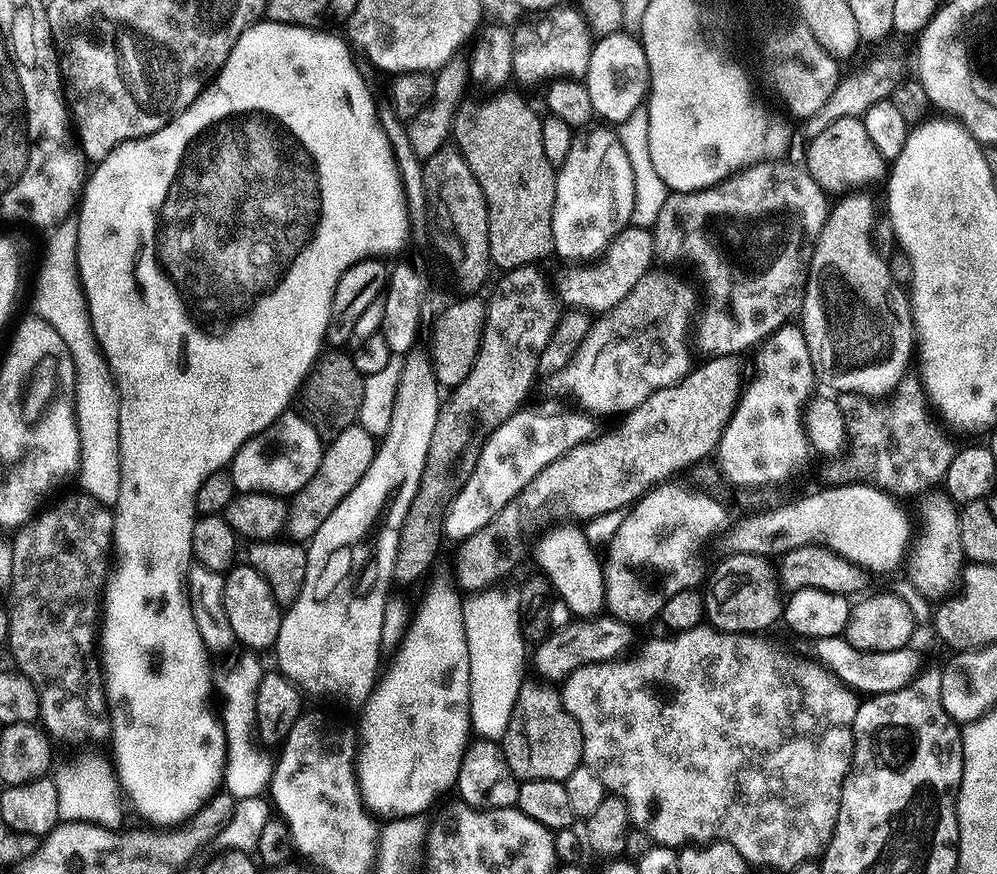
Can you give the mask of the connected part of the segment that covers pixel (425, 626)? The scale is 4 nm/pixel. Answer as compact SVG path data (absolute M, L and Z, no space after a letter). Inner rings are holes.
M436 580L432 585L429 586L428 589L424 592L424 597L420 600L420 605L417 606L416 612L411 613L410 619L404 629L404 635L400 637L399 644L396 645L394 651L391 653L392 661L388 664L388 669L386 667L379 673L378 679L372 688L371 694L369 694L369 698L365 701L362 711L360 713L360 732L358 731L358 747L356 749L356 785L360 788L360 799L363 801L364 807L368 810L369 813L373 817L381 818L380 816L384 816L383 819L385 821L389 820L403 820L405 818L416 818L421 814L419 812L424 812L427 810L428 806L442 793L442 792L452 792L456 787L456 779L459 776L459 764L463 758L463 754L465 749L470 743L470 729L472 723L470 722L470 718L468 717L468 703L470 702L470 658L468 657L468 651L466 650L466 634L464 633L464 619L462 618L462 610L464 609L462 603L462 596L459 591L451 583L443 584L442 581Z

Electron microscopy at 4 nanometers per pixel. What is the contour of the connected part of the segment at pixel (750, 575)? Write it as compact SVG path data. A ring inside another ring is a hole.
M728 554L725 560L708 576L708 589L703 589L704 616L711 627L719 632L764 634L772 623L782 616L782 588L778 583L777 569L765 557L754 554Z

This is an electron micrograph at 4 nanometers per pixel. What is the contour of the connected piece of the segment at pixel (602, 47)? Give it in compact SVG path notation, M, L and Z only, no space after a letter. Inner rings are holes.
M624 30L597 39L593 43L590 66L582 82L588 88L593 113L604 119L601 121L619 126L623 120L630 118L630 114L645 103L648 94L648 63L639 39Z

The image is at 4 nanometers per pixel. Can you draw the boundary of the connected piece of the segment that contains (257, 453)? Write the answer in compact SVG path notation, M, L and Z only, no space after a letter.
M289 410L269 428L249 438L234 454L230 471L236 491L291 498L306 486L306 482L310 482L310 478L314 478L314 470L318 470L324 449L314 426L310 426L303 415Z

